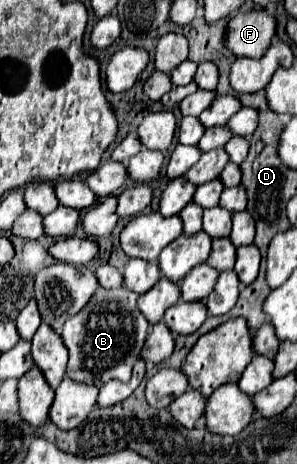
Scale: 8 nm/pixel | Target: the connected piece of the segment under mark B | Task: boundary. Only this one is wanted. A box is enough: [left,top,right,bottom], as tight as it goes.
[62,288,150,386]

